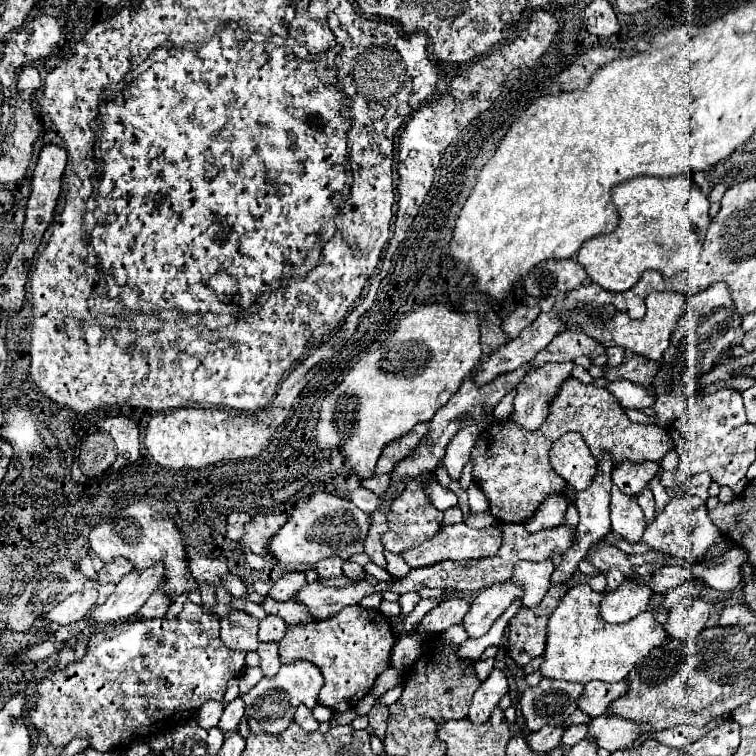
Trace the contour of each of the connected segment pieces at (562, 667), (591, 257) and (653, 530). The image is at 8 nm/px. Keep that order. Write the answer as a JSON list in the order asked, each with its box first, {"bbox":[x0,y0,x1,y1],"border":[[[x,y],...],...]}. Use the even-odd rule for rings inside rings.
[{"bbox":[540,585,666,681],"border":[[[588,585],[572,587],[560,605],[554,609],[548,621],[548,637],[544,661],[540,665],[540,673],[544,677],[564,679],[564,681],[624,681],[630,669],[646,657],[654,647],[660,647],[666,639],[664,627],[656,621],[652,611],[644,611],[636,619],[624,625],[610,625],[600,619],[600,603],[604,593],[592,591]]]},{"bbox":[578,175,710,293],"border":[[[678,175],[672,179],[634,177],[612,189],[612,203],[618,207],[618,213],[620,213],[620,223],[616,231],[590,239],[586,247],[580,247],[578,251],[578,263],[586,269],[592,283],[598,283],[606,291],[622,293],[632,285],[636,285],[636,281],[646,269],[656,269],[664,277],[672,277],[688,269],[698,259],[704,243],[704,235],[708,231],[708,223],[710,223],[710,215],[708,215],[710,201],[696,187],[690,175]]]},{"bbox":[640,495,724,565],"border":[[[682,495],[678,499],[672,499],[664,507],[664,511],[654,517],[654,521],[650,523],[650,527],[646,527],[646,531],[644,531],[640,541],[646,543],[648,547],[652,547],[658,553],[668,553],[668,555],[684,559],[684,561],[688,561],[692,565],[704,565],[704,561],[700,561],[700,559],[708,553],[708,549],[712,545],[724,543],[724,535],[708,519],[706,505],[704,505],[704,501],[700,497]]]}]

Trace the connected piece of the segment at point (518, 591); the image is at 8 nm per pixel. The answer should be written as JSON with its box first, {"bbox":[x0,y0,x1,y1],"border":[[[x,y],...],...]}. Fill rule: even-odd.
{"bbox":[462,581,524,637],"border":[[[512,581],[482,589],[480,595],[472,601],[470,611],[462,621],[468,635],[482,637],[492,627],[492,623],[512,605],[512,601],[522,599],[522,595],[524,595],[524,587]]]}

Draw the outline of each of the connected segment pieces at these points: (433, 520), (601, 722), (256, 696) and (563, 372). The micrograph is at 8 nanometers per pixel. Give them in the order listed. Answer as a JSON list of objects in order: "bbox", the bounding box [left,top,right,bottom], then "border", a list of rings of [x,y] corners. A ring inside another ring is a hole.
[{"bbox":[382,479,442,555],"border":[[[416,479],[416,491],[404,491],[400,495],[400,507],[388,511],[388,531],[382,543],[388,551],[400,555],[408,547],[416,547],[432,539],[440,531],[442,511],[434,509],[422,491],[420,479]]]},{"bbox":[588,715,642,753],"border":[[[602,715],[602,717],[596,717],[590,721],[588,737],[612,753],[618,749],[626,749],[634,741],[638,741],[640,731],[642,731],[642,723],[638,723],[638,721]]]},{"bbox":[244,661,322,735],"border":[[[294,661],[294,663],[282,665],[274,677],[264,677],[258,683],[258,687],[254,687],[254,691],[244,695],[244,701],[246,701],[244,719],[248,721],[254,733],[264,731],[264,733],[276,735],[292,723],[298,705],[306,705],[314,709],[320,687],[322,687],[322,673],[310,661]]]},{"bbox":[514,363,576,431],"border":[[[546,363],[526,373],[526,377],[516,385],[516,399],[514,399],[514,419],[528,431],[534,431],[546,419],[546,405],[558,393],[564,379],[570,377],[576,365],[566,363]]]}]

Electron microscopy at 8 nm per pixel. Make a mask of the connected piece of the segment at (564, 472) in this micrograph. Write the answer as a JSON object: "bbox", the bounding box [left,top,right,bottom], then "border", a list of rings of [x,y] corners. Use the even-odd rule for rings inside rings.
{"bbox":[550,433,596,493],"border":[[[566,433],[550,447],[550,463],[576,493],[584,491],[596,475],[596,461],[578,433]]]}

